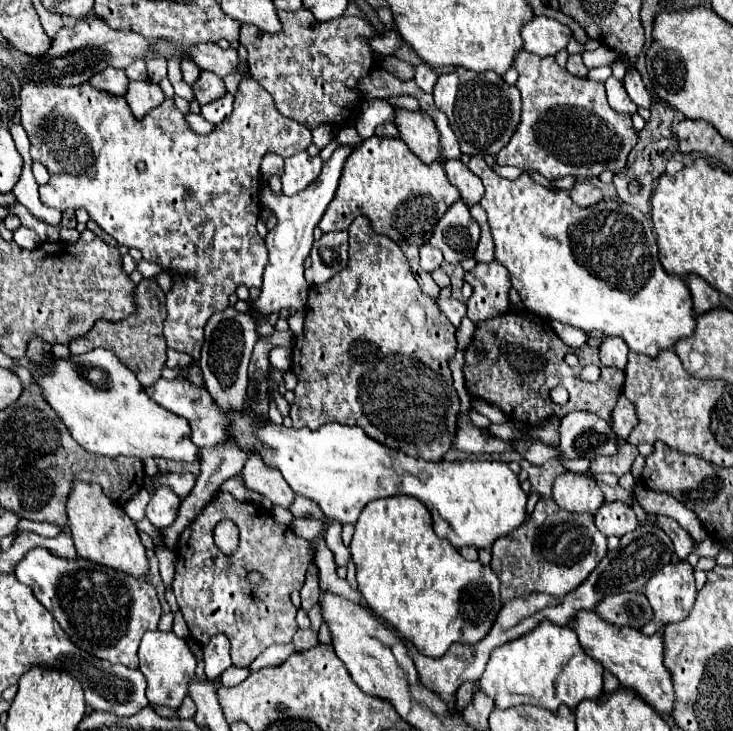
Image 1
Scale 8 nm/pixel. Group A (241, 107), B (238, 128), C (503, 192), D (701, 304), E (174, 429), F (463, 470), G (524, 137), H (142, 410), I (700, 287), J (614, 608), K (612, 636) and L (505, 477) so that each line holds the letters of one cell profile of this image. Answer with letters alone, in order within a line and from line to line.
A B
C
D I
E H
F L
G
J
K

